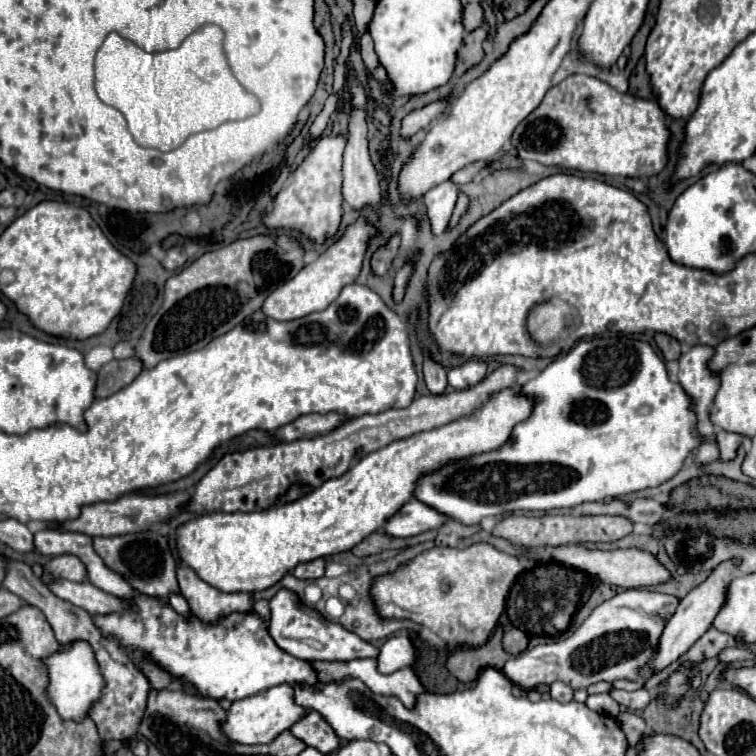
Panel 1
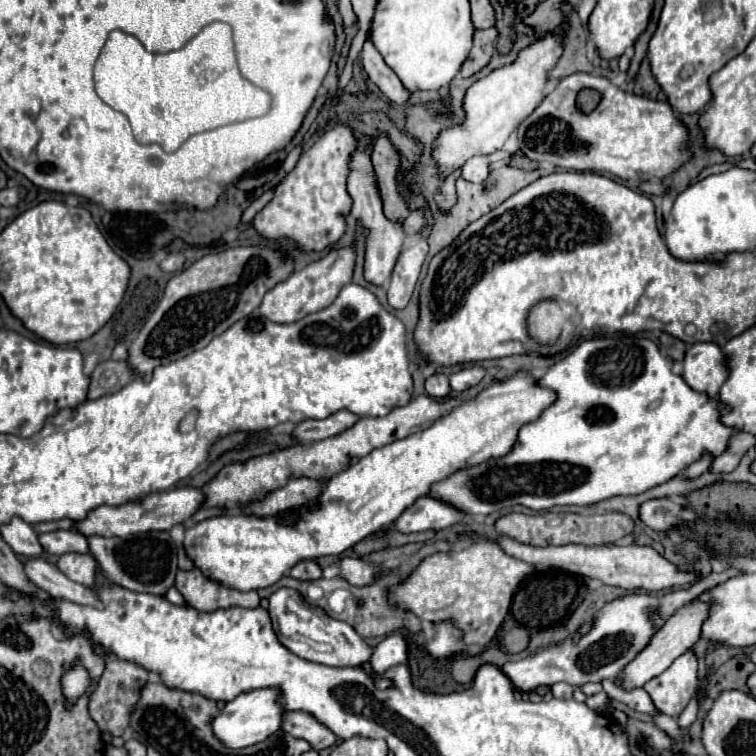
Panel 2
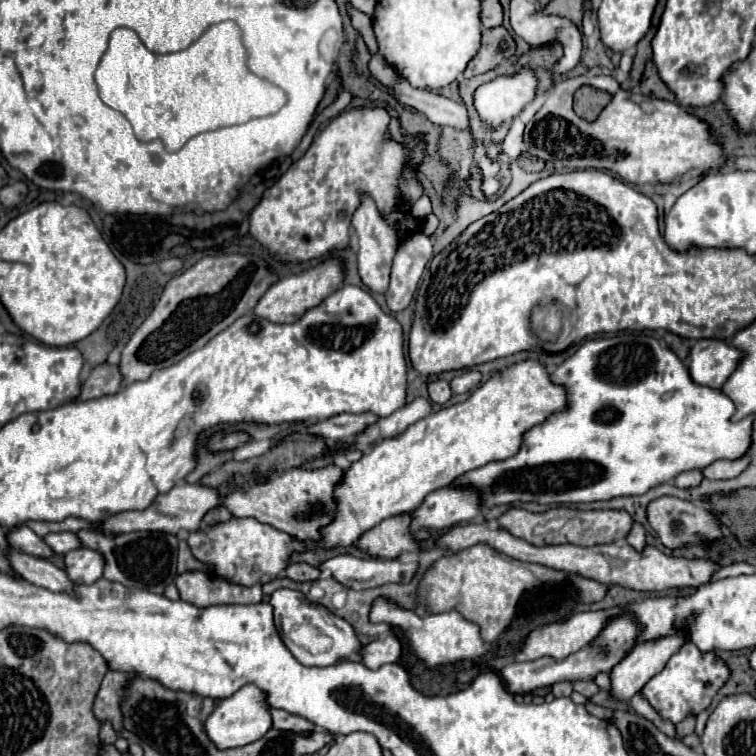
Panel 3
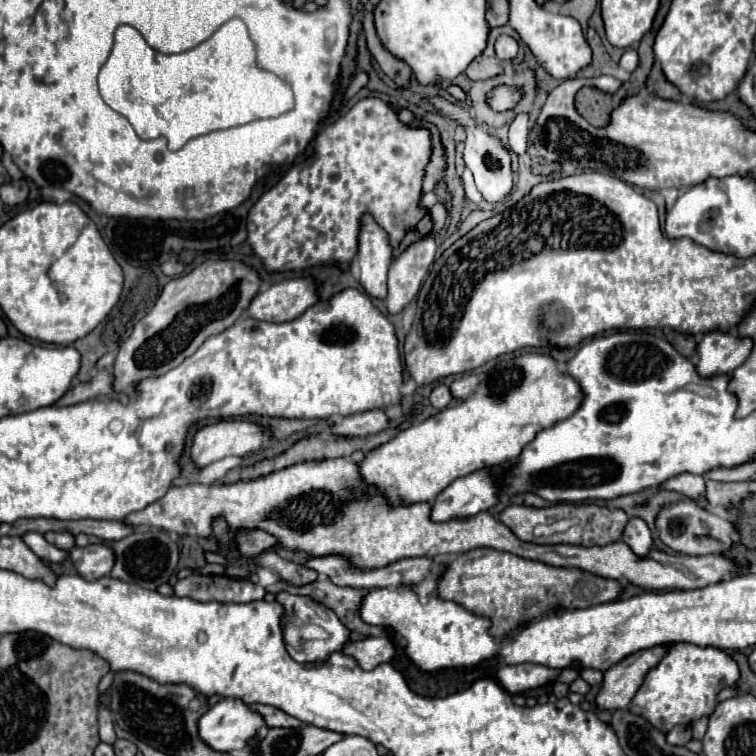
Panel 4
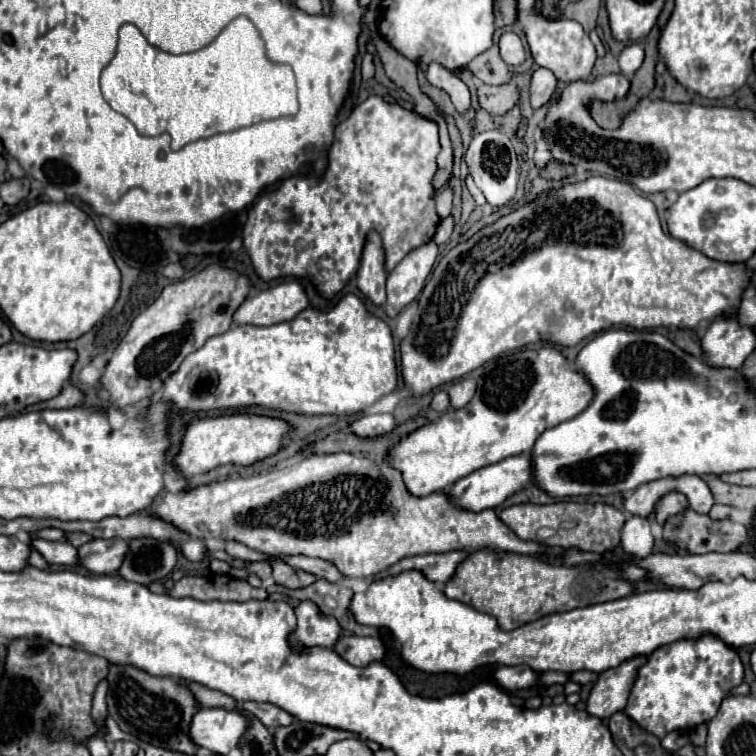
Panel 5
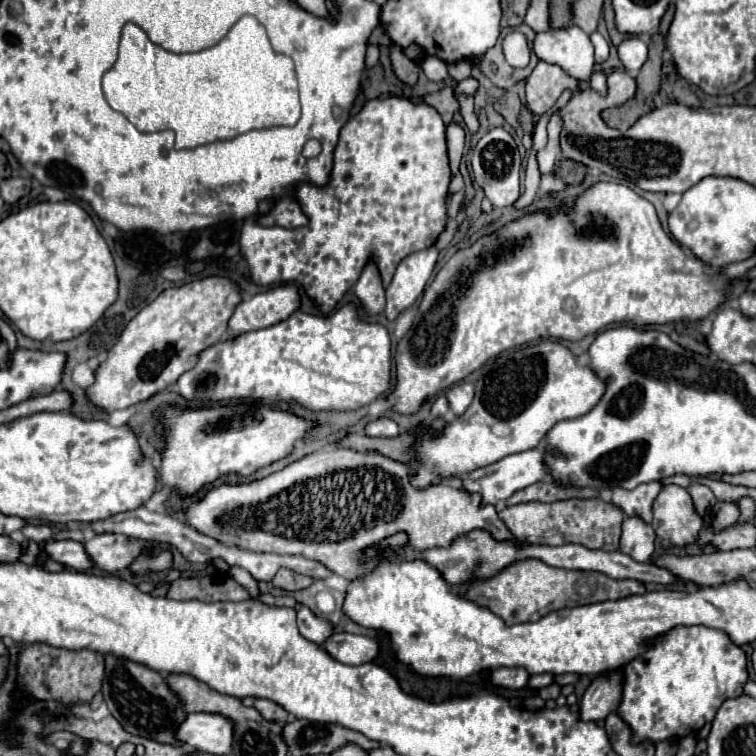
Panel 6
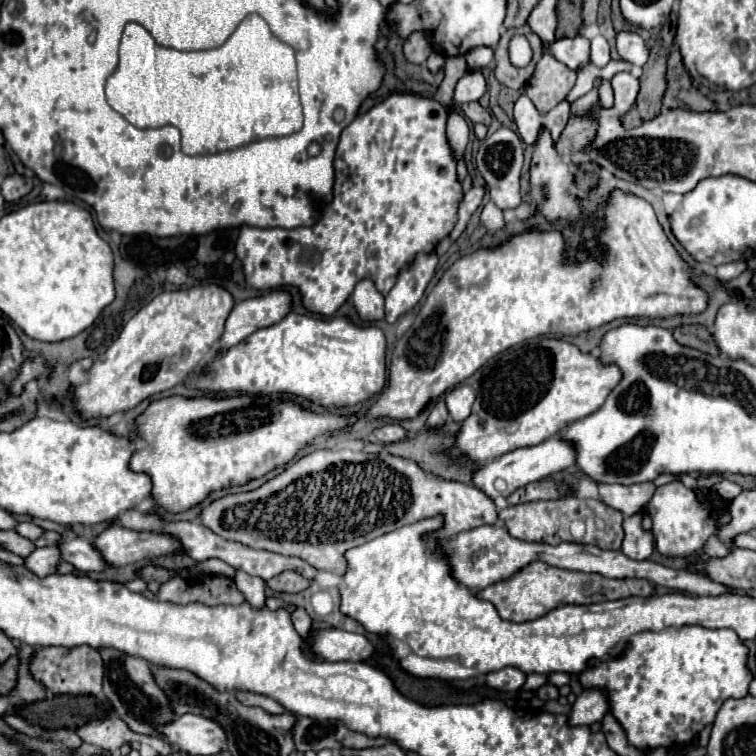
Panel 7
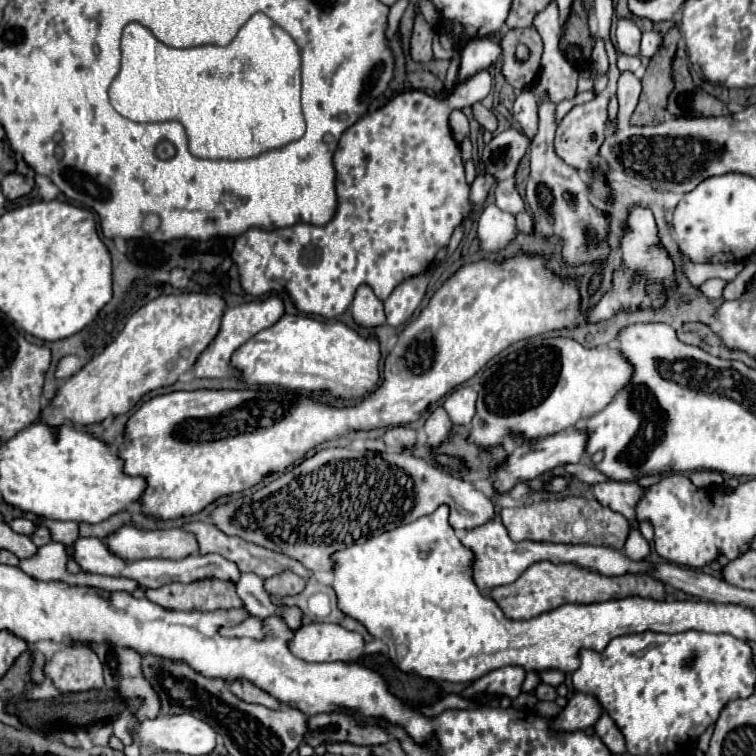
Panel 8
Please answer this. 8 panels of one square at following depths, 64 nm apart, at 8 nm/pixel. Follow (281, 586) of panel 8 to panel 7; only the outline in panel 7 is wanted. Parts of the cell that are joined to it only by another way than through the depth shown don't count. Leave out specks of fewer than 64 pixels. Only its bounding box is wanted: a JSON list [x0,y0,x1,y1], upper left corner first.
[266,570,310,592]

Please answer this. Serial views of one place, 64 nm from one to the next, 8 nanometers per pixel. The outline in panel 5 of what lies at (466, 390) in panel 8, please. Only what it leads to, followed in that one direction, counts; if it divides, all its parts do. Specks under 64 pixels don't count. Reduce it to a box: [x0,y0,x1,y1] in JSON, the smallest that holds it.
[448,378,476,408]

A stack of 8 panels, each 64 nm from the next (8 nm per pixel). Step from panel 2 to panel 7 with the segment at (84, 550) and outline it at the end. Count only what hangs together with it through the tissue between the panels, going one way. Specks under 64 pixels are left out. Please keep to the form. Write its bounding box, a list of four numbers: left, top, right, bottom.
[16,522,44,542]

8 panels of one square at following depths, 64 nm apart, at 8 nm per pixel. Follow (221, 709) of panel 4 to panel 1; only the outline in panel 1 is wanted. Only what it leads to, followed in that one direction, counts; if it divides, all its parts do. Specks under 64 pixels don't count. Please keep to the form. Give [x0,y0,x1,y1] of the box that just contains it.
[224,684,310,744]

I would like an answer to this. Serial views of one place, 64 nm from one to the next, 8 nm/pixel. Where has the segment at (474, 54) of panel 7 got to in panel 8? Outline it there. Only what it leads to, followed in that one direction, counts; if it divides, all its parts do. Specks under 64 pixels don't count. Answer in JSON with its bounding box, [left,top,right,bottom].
[458,36,500,80]

